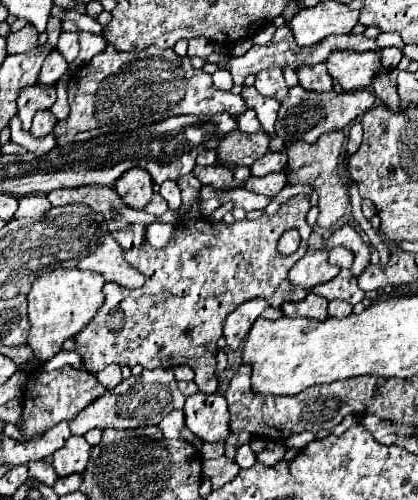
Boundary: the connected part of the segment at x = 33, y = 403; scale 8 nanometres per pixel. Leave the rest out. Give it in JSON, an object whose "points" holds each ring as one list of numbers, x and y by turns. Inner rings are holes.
{"points":[[63,365,61,369,49,373,33,373,25,387,25,401,17,429,25,439,33,439,37,433,45,433,59,421,67,421,75,417,83,407,87,407,93,399,97,399,105,391,107,389,97,381,93,373,79,371,71,365]]}

